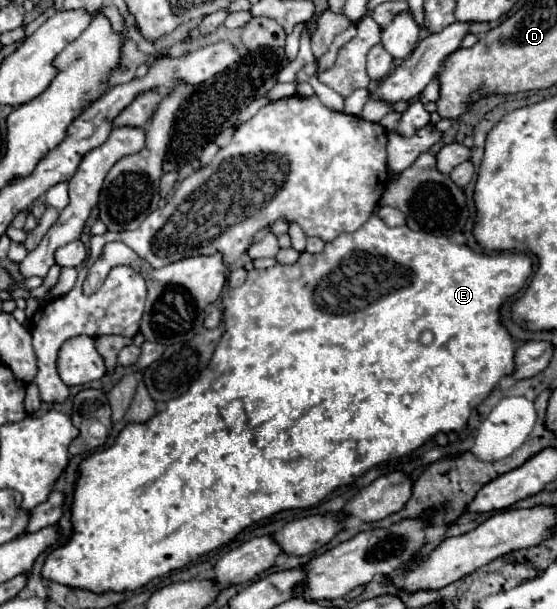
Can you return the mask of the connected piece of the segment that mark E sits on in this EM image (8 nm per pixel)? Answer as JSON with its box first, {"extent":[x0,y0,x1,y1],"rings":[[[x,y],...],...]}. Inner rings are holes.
{"extent":[41,213,531,593],"rings":[[[375,213],[373,217],[361,227],[357,229],[355,233],[343,233],[339,235],[337,239],[329,241],[325,245],[325,249],[321,253],[307,253],[303,251],[299,255],[299,259],[293,263],[293,265],[273,265],[269,269],[253,269],[247,273],[247,279],[241,287],[235,287],[235,289],[225,289],[225,295],[221,297],[221,303],[225,305],[225,331],[223,331],[223,337],[221,341],[217,343],[215,347],[215,353],[209,361],[209,365],[205,367],[205,371],[199,375],[199,379],[189,387],[187,393],[183,393],[181,397],[177,399],[171,399],[167,403],[167,407],[163,411],[159,411],[157,415],[153,415],[147,423],[129,423],[125,425],[125,429],[117,435],[115,443],[107,449],[101,449],[101,451],[95,451],[91,453],[89,457],[85,457],[79,465],[79,479],[75,483],[75,491],[73,491],[73,503],[71,503],[71,527],[73,527],[73,535],[69,537],[67,543],[63,543],[61,547],[53,549],[47,559],[45,559],[45,565],[41,569],[41,575],[49,581],[55,581],[59,585],[65,585],[65,587],[71,587],[71,589],[87,589],[91,593],[105,593],[105,591],[135,591],[143,585],[147,585],[151,579],[157,579],[157,577],[163,577],[175,569],[181,569],[185,567],[189,561],[221,547],[221,545],[227,545],[235,535],[239,535],[245,527],[265,519],[265,517],[271,517],[279,511],[285,511],[285,509],[303,509],[303,507],[311,507],[315,503],[319,503],[323,497],[327,497],[333,489],[341,487],[341,485],[347,485],[351,483],[353,479],[357,479],[359,475],[363,475],[367,469],[383,463],[383,461],[389,461],[389,459],[399,459],[411,451],[415,451],[417,447],[421,447],[427,439],[431,439],[433,435],[437,435],[439,431],[461,431],[465,425],[467,425],[467,419],[471,415],[471,411],[491,393],[491,389],[499,383],[501,377],[505,375],[511,375],[513,373],[513,351],[515,351],[515,341],[509,337],[509,333],[501,327],[499,323],[499,307],[503,305],[503,301],[511,295],[515,295],[527,281],[527,277],[531,275],[531,259],[527,255],[521,255],[521,253],[497,253],[497,255],[485,255],[485,253],[473,253],[467,245],[455,245],[451,243],[447,237],[435,237],[431,233],[417,233],[417,231],[411,231],[407,225],[403,227],[387,227]]]}

